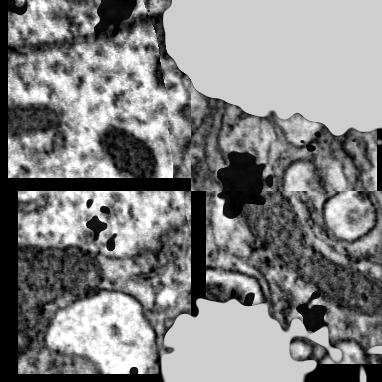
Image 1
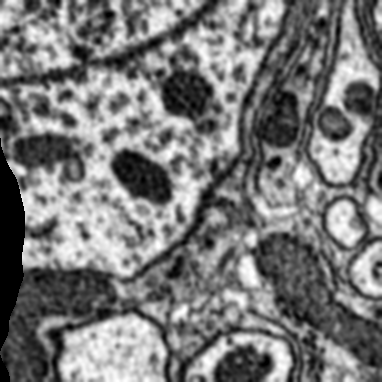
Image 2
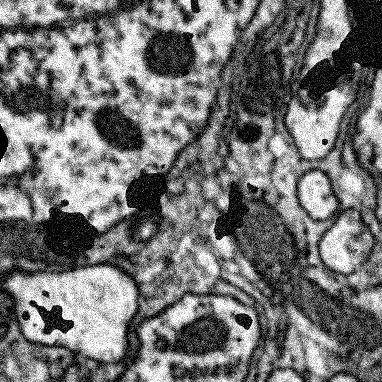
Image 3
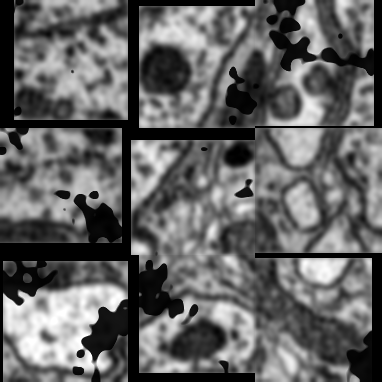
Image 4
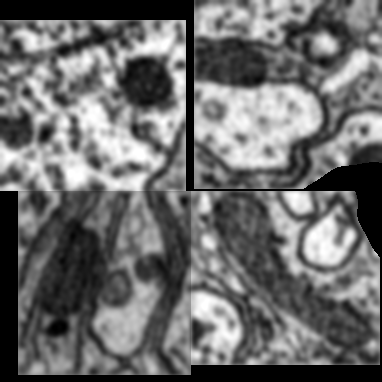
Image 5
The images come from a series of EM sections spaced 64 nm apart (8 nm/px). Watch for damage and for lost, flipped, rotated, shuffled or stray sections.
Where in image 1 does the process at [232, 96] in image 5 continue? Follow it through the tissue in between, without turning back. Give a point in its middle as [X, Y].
[110, 329]

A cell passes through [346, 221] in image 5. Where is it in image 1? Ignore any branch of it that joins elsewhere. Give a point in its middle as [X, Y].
[351, 214]

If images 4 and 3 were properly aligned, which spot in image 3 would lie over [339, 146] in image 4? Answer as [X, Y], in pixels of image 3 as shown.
[350, 139]

